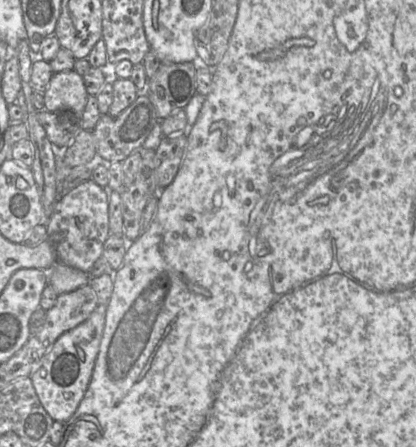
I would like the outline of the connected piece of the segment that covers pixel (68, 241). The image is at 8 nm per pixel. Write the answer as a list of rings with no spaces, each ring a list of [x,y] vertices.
[[[91,179],[59,197],[46,225],[46,240],[55,251],[56,264],[89,272],[95,261],[102,256],[104,242],[110,235],[108,197],[109,190]]]

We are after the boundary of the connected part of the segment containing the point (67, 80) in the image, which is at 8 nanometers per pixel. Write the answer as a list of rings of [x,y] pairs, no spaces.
[[[74,69],[54,73],[44,92],[45,109],[49,112],[71,112],[81,116],[88,95],[83,77]]]

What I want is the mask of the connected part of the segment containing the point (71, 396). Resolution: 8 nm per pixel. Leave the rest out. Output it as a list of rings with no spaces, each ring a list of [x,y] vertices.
[[[98,304],[86,321],[60,336],[29,376],[42,406],[54,421],[67,422],[88,389],[103,335],[106,309],[107,304]]]

